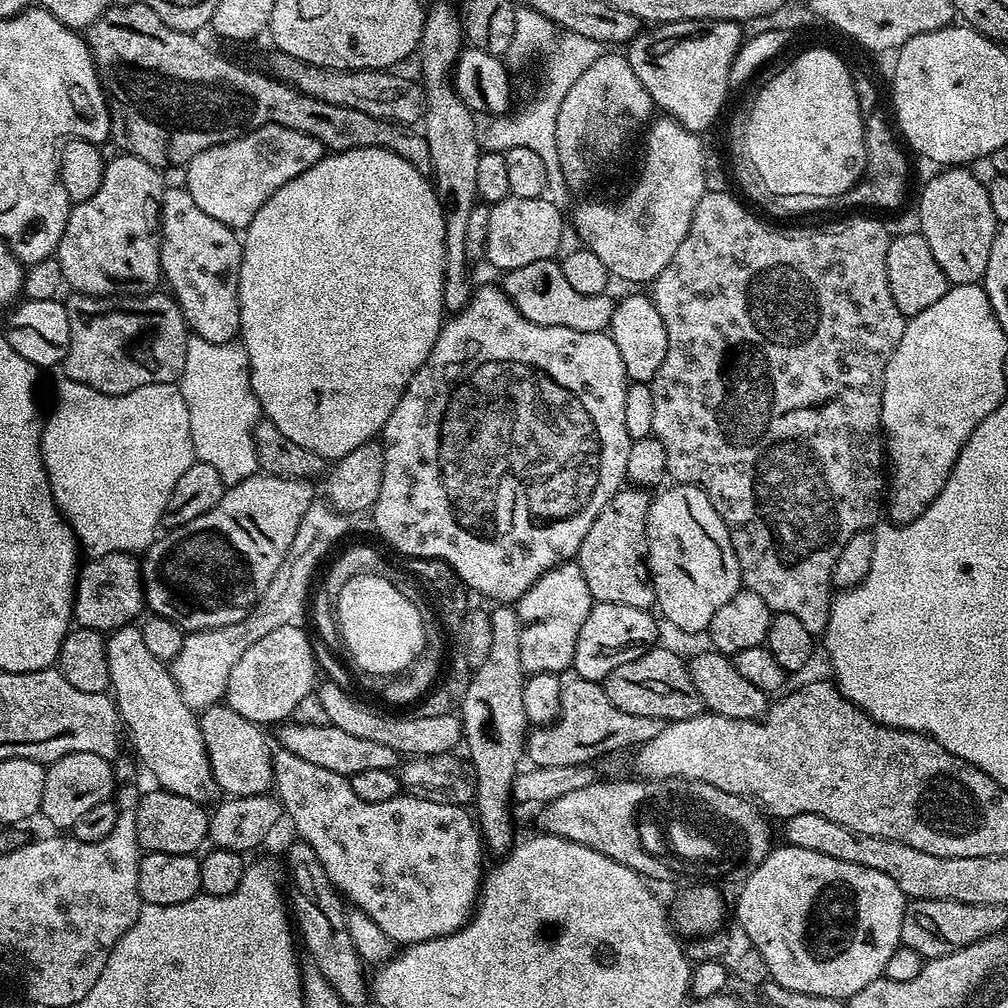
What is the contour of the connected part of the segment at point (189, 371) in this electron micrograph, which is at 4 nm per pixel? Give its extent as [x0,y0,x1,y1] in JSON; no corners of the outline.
[178,335,262,486]

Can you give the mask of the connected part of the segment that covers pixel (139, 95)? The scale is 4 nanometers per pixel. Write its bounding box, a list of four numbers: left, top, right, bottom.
[87,2,431,170]

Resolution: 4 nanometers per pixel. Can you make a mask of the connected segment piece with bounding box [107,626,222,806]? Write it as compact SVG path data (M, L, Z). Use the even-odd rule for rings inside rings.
M125 626L117 628L107 637L108 641L108 683L111 695L116 701L116 709L120 712L123 727L132 735L132 744L136 747L135 759L157 780L159 787L165 792L182 794L182 798L190 798L205 806L221 799L222 793L212 773L208 751L202 738L200 721L197 713L188 707L182 698L178 686L174 682L169 665L163 660L154 658L146 642L142 639L139 627Z

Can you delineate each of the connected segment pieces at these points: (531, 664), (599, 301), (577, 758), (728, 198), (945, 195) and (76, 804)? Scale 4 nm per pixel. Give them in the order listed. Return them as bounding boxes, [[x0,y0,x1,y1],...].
[[515,562,593,675],[503,259,617,332],[526,678,665,768],[650,191,906,634],[918,166,998,285],[39,752,118,830]]

